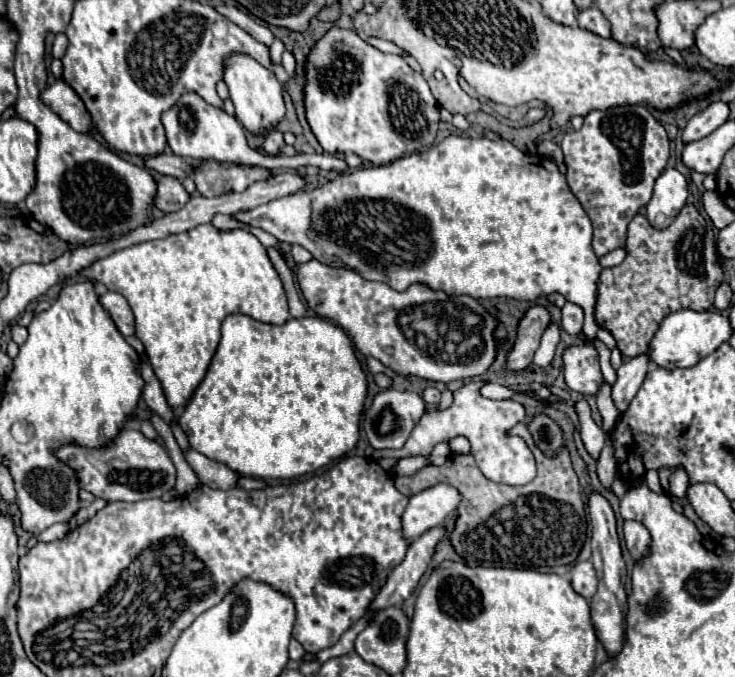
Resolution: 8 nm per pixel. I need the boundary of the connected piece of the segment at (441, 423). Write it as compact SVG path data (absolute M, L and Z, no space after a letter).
M480 381L480 383L468 383L462 389L454 391L454 403L448 409L442 409L442 411L440 409L430 409L430 411L426 411L402 449L398 449L398 451L392 451L392 449L374 451L372 457L374 459L378 459L378 457L396 457L396 459L400 459L400 457L408 457L408 455L426 455L428 457L432 453L432 447L436 443L448 441L448 439L452 439L456 435L464 435L470 441L470 445L472 445L472 455L474 455L480 471L484 473L484 477L488 477L490 481L496 481L496 483L506 483L506 485L524 485L524 483L530 483L534 479L534 475L536 475L536 463L534 463L532 451L526 447L526 443L520 437L508 437L506 435L506 431L510 427L514 427L516 423L524 421L524 417L526 417L524 407L520 403L516 403L516 401L486 401L486 397L480 395L482 383L484 381Z

